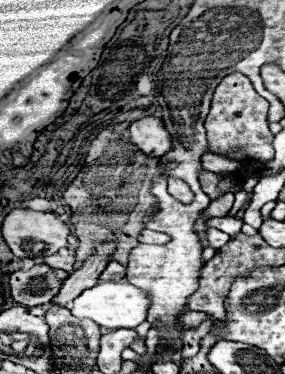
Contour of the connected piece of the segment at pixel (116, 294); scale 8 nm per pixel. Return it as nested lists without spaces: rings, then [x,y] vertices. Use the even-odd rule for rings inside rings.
[[[99,281],[95,287],[91,287],[89,291],[83,291],[73,301],[71,313],[77,319],[91,319],[99,327],[103,327],[107,331],[115,331],[115,329],[135,329],[135,327],[139,327],[147,319],[149,307],[151,307],[149,295],[145,291],[133,287],[131,283],[127,283],[127,281],[111,281],[111,283]]]

